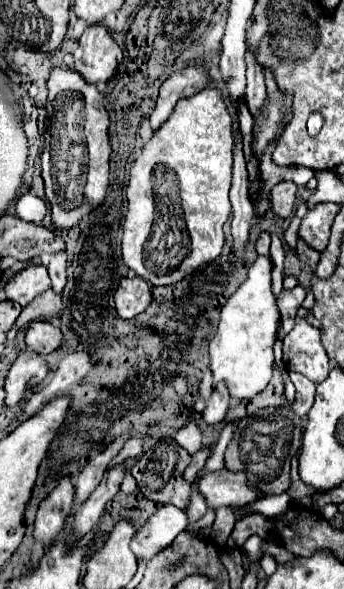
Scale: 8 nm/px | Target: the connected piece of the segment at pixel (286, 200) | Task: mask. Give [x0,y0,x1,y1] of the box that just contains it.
[271,182,297,218]

